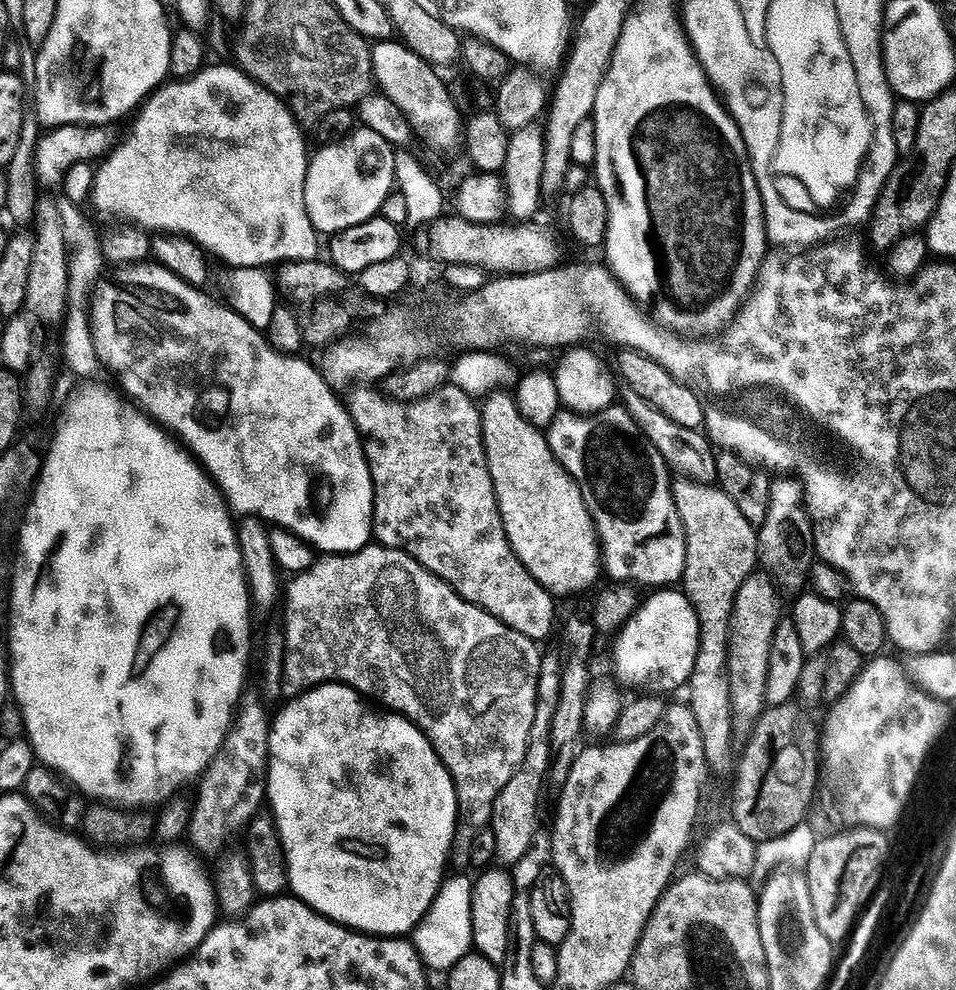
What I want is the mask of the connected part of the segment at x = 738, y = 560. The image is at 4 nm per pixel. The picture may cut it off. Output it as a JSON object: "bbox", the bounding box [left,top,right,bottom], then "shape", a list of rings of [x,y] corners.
{"bbox":[672,478,758,609],"shape":[[[676,478],[672,481],[672,497],[680,515],[686,538],[686,566],[682,591],[695,605],[717,604],[727,609],[727,588],[736,590],[758,568],[758,532],[746,522],[740,504],[723,487],[700,484],[696,480]]]}

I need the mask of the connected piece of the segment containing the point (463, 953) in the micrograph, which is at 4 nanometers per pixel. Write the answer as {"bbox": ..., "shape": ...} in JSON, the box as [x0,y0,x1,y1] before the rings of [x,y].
{"bbox":[410,874,474,974],"shape":[[[468,874],[456,875],[460,876],[449,875],[445,879],[444,885],[438,890],[438,894],[430,906],[430,910],[410,936],[425,969],[432,971],[433,968],[440,974],[447,974],[451,968],[458,966],[458,962],[462,962],[462,958],[466,958],[469,952],[473,951],[472,885],[474,880],[471,875],[464,876]]]}

